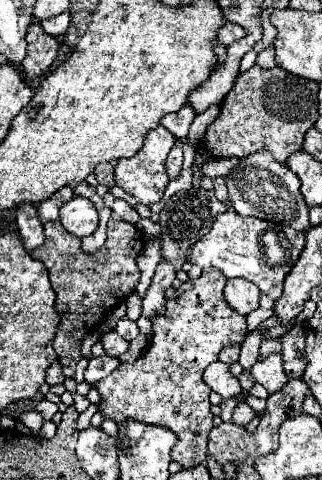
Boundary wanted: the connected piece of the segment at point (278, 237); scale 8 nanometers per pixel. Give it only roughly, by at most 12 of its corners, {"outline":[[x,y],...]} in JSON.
{"outline":[[227,206],[191,246],[191,262],[261,290],[251,330],[273,316],[305,234]]}

